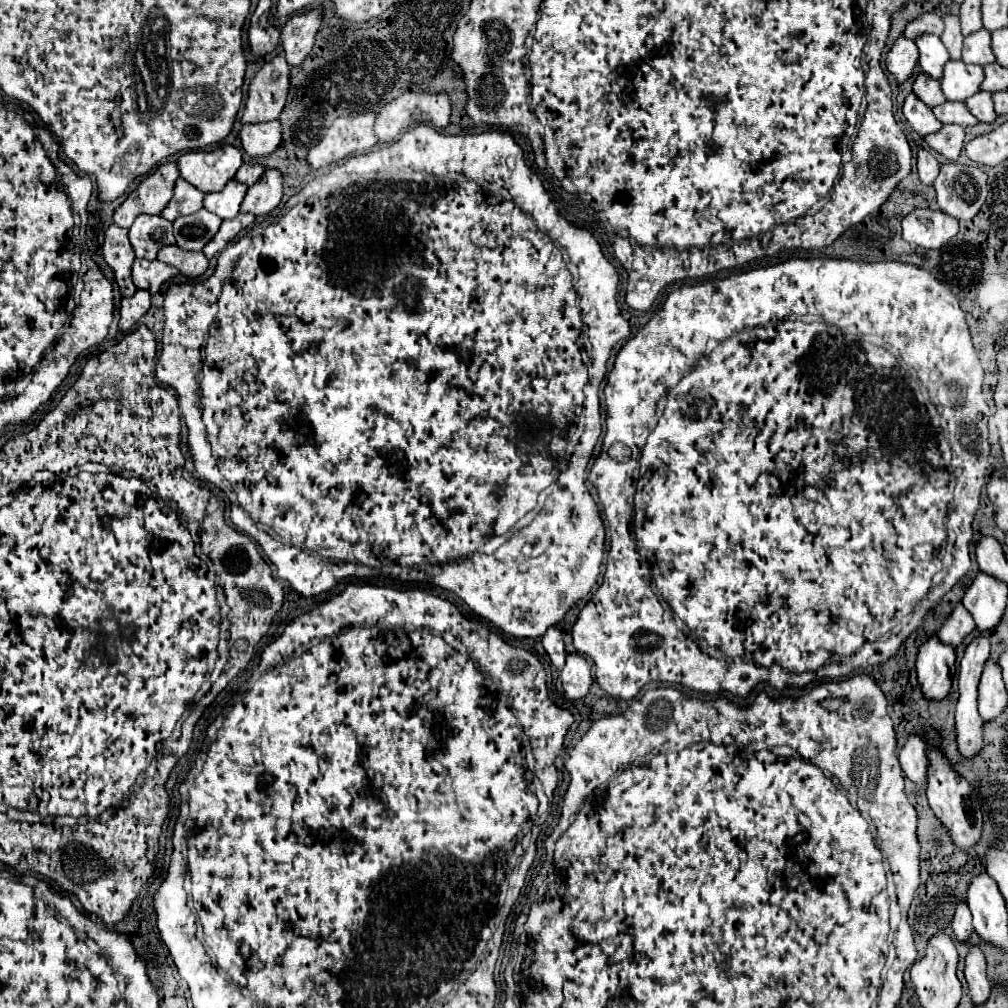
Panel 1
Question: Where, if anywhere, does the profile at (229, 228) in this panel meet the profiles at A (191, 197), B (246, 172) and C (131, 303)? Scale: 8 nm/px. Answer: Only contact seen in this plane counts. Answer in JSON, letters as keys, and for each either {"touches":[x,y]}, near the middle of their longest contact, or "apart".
{"A":"apart","B":"apart","C":"apart"}

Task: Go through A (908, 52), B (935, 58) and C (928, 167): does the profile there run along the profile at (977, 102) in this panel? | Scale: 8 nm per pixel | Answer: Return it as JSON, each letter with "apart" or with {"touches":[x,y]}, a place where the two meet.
{"A":"apart","B":"apart","C":"apart"}

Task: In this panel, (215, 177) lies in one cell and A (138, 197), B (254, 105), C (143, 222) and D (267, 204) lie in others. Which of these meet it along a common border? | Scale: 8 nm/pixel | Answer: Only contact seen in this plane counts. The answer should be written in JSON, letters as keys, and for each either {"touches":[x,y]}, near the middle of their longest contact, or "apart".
{"A":{"touches":[178,168]},"B":"apart","C":"apart","D":"apart"}

